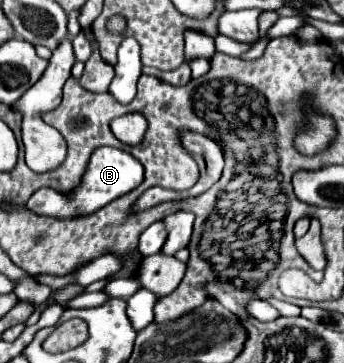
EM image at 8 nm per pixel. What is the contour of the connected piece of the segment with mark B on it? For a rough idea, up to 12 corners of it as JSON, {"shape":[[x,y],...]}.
{"shape":[[117,147],[93,151],[69,193],[39,189],[37,215],[87,217],[143,181],[143,165]]}

